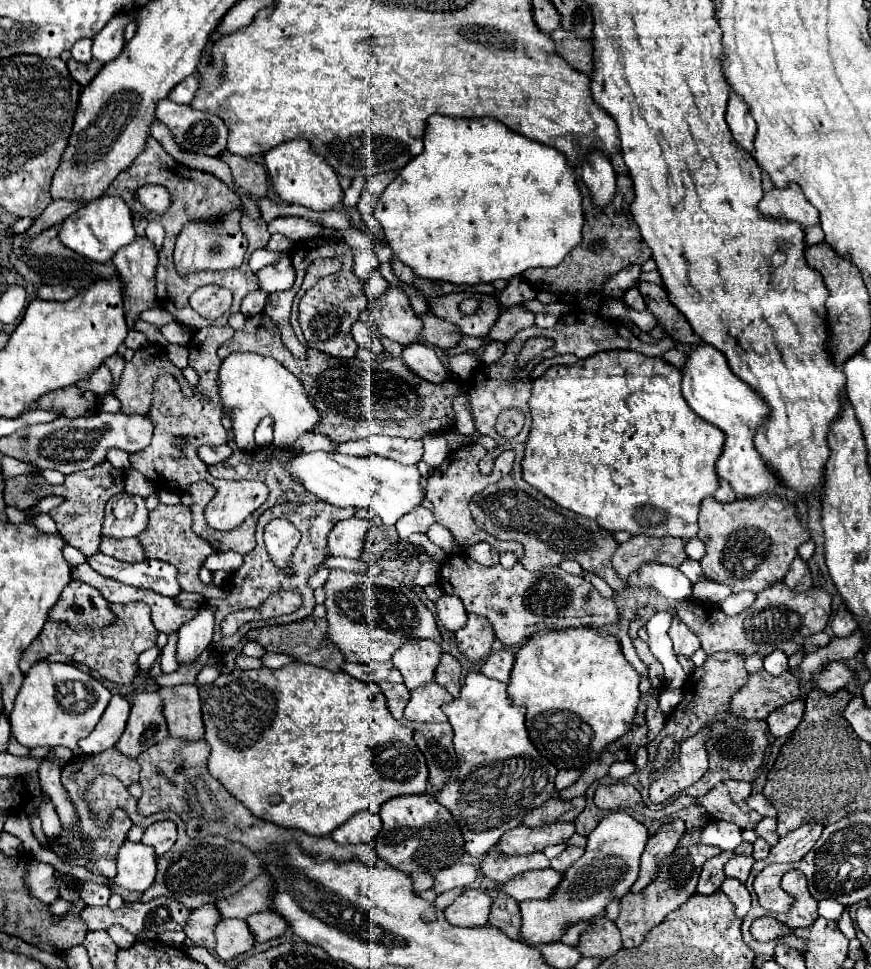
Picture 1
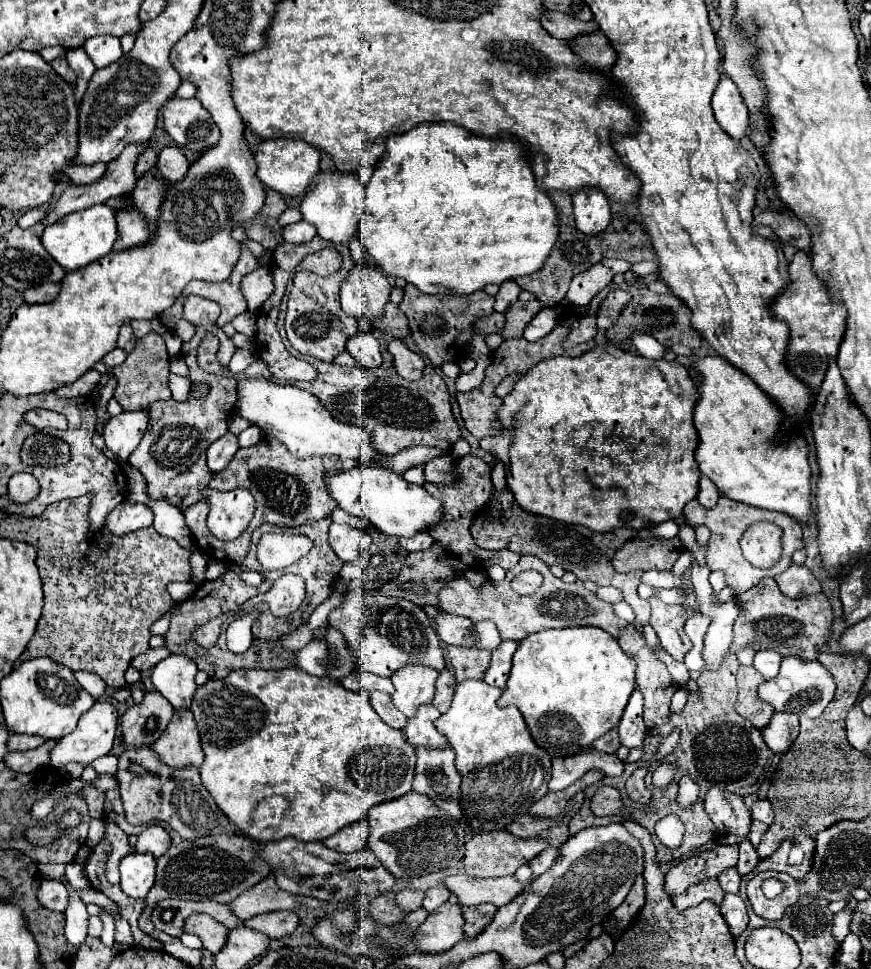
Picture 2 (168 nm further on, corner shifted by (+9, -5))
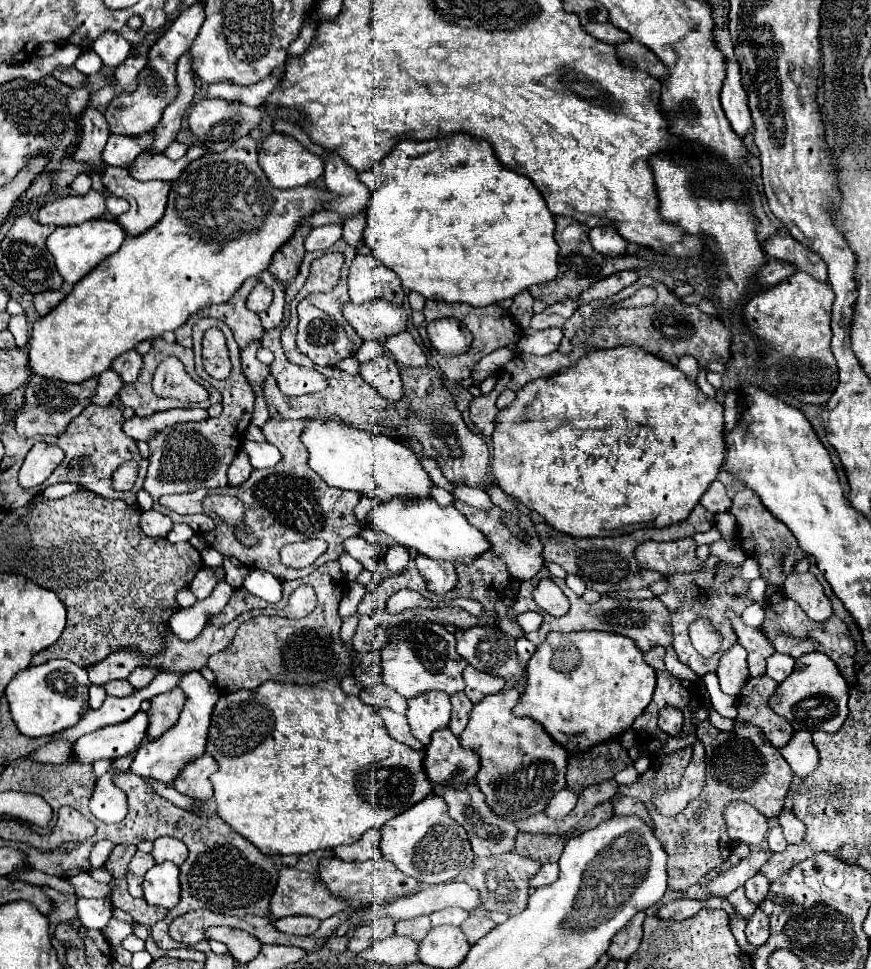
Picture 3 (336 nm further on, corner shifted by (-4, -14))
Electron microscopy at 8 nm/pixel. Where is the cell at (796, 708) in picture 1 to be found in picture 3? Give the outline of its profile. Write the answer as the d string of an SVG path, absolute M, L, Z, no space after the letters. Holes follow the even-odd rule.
M797 730L793 738L781 746L781 756L787 760L791 770L797 776L807 776L819 762L819 754L811 742L811 732L809 730Z

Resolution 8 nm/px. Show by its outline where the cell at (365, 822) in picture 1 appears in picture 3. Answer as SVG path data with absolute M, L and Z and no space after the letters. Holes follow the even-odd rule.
M373 828L373 830L367 830L359 838L359 842L349 844L349 846L337 846L333 852L335 852L337 858L343 858L347 862L367 862L371 858L381 856L379 840L381 840L381 832Z

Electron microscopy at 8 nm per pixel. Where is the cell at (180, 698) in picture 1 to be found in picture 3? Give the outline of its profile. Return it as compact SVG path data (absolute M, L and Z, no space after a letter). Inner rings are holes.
M205 752L201 758L197 758L197 762L191 762L189 766L185 766L185 770L181 770L181 774L177 776L177 782L173 782L173 786L181 794L187 794L191 798L211 800L213 786L211 786L209 776L217 770L219 770L217 762L213 760L211 754Z

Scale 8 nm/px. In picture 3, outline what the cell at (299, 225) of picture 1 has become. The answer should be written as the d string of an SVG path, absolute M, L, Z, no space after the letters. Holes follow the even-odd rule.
M327 224L321 228L311 228L309 236L305 238L305 250L315 252L315 250L327 250L331 248L339 238L341 238L343 228L339 224Z

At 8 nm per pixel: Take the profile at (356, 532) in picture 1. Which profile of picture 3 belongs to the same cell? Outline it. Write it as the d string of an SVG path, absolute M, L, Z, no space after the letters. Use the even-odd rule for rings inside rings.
M353 536L353 538L345 540L345 546L343 546L343 548L345 548L345 552L347 552L349 556L353 556L357 562L361 562L363 568L375 572L375 568L377 568L377 558L379 558L379 554L381 554L379 546L369 544L363 536Z

